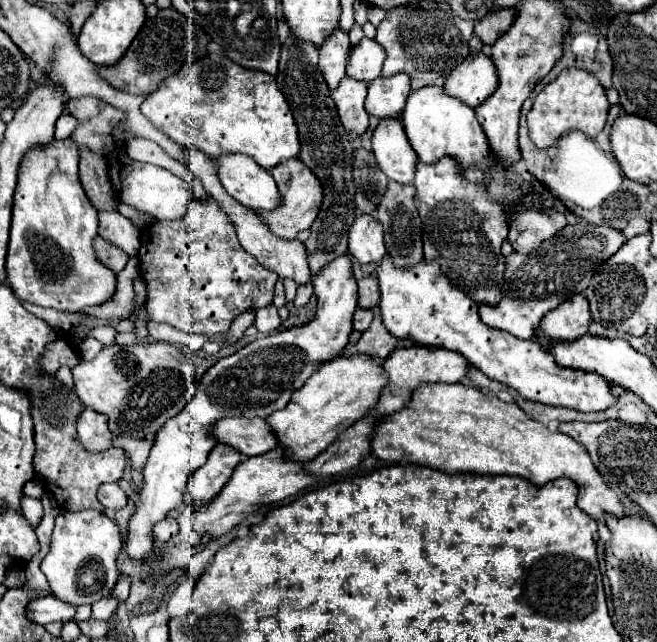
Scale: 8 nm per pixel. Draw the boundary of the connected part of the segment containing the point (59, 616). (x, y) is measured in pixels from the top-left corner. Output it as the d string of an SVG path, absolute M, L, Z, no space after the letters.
M53 596L31 600L27 606L27 618L31 618L37 624L51 624L51 622L69 622L75 618L75 606L69 602L63 602Z

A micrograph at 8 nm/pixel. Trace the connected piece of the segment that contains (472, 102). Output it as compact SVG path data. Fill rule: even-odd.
M471 52L467 62L461 62L447 78L443 90L447 96L459 98L471 108L487 100L497 86L497 74L491 58L485 52Z

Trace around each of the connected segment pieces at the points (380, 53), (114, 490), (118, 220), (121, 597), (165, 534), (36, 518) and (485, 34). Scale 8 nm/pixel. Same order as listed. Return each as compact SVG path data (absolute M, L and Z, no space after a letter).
M363 38L351 52L347 64L347 76L363 82L371 82L381 76L385 50L369 38Z
M103 484L101 488L99 488L99 492L97 492L97 498L99 498L99 502L103 504L103 508L105 510L121 510L125 504L127 504L127 494L119 488L119 484Z
M117 210L99 212L99 236L125 250L129 256L135 256L139 250L139 228Z
M122 574L122 579L120 579L112 590L112 595L116 597L119 601L126 601L130 593L130 582L129 577Z
M167 516L165 520L157 522L155 528L153 528L153 536L161 542L161 544L167 544L171 538L175 538L179 534L179 524L175 518Z
M23 494L23 496L21 496L21 512L29 518L29 522L31 522L33 526L39 526L41 516L43 516L43 506L41 506L41 500L31 498L31 496Z
M503 8L489 12L485 18L475 20L475 34L483 40L483 44L493 46L499 36L503 36L515 22L515 8Z

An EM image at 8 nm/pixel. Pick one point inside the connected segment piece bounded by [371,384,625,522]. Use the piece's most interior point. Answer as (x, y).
(454, 428)

